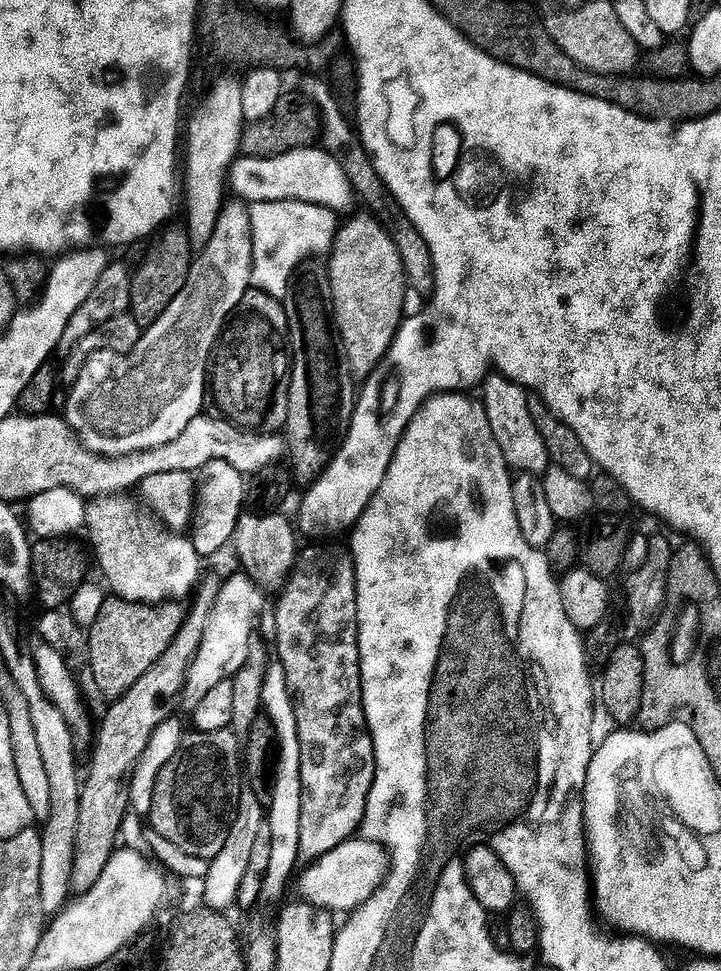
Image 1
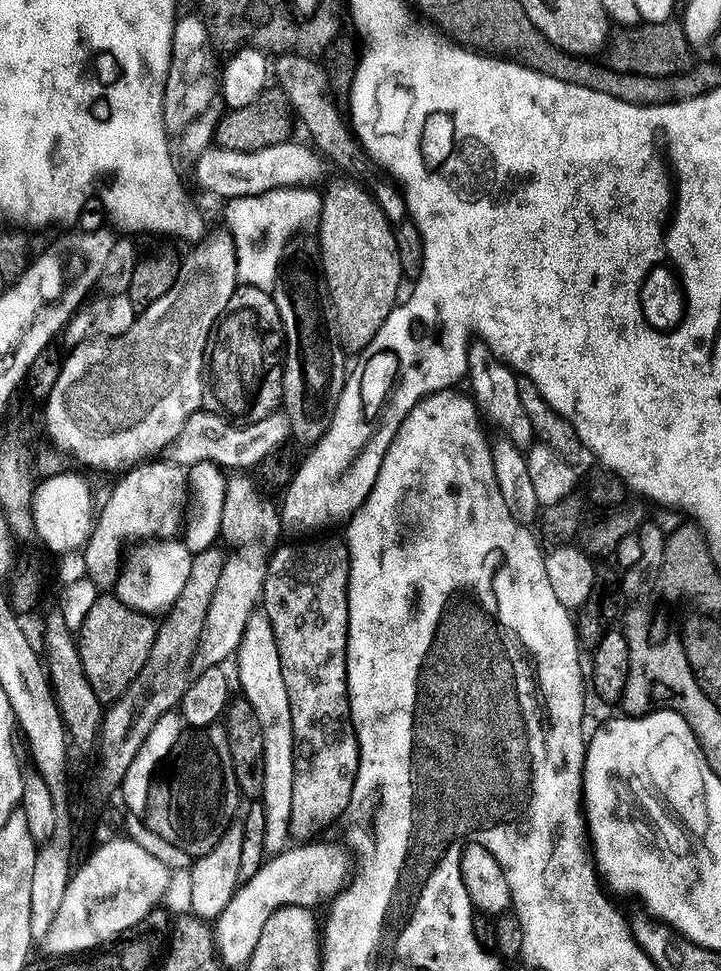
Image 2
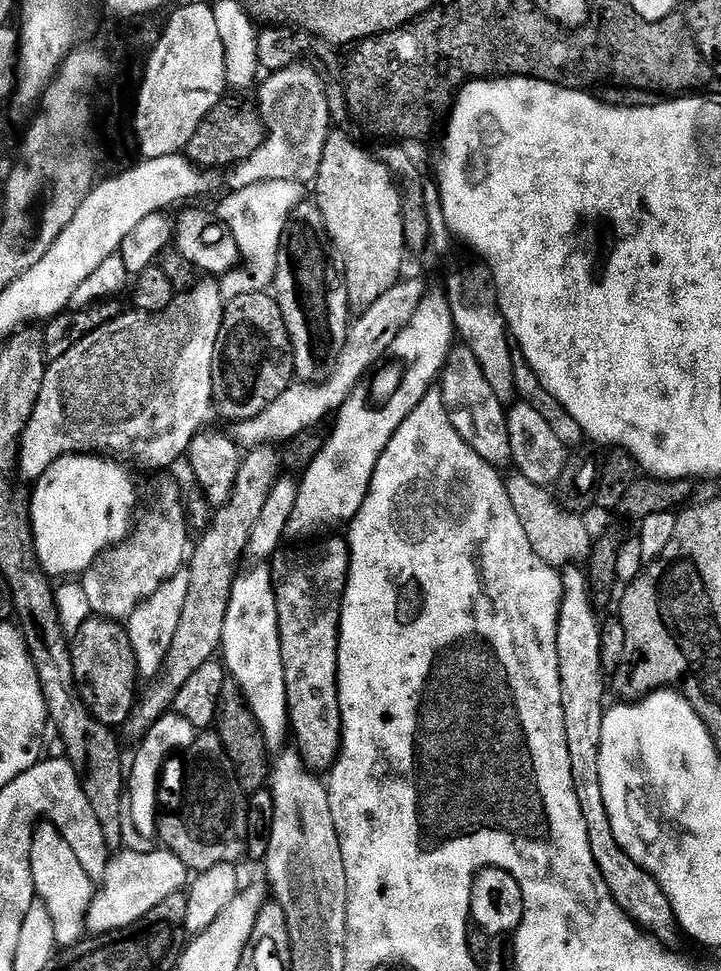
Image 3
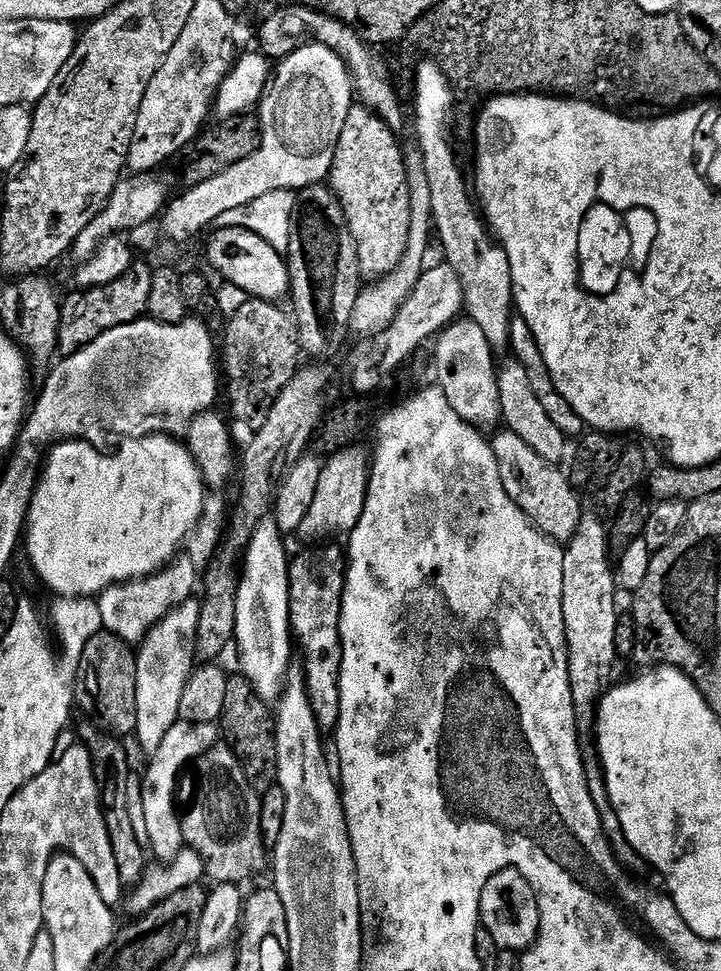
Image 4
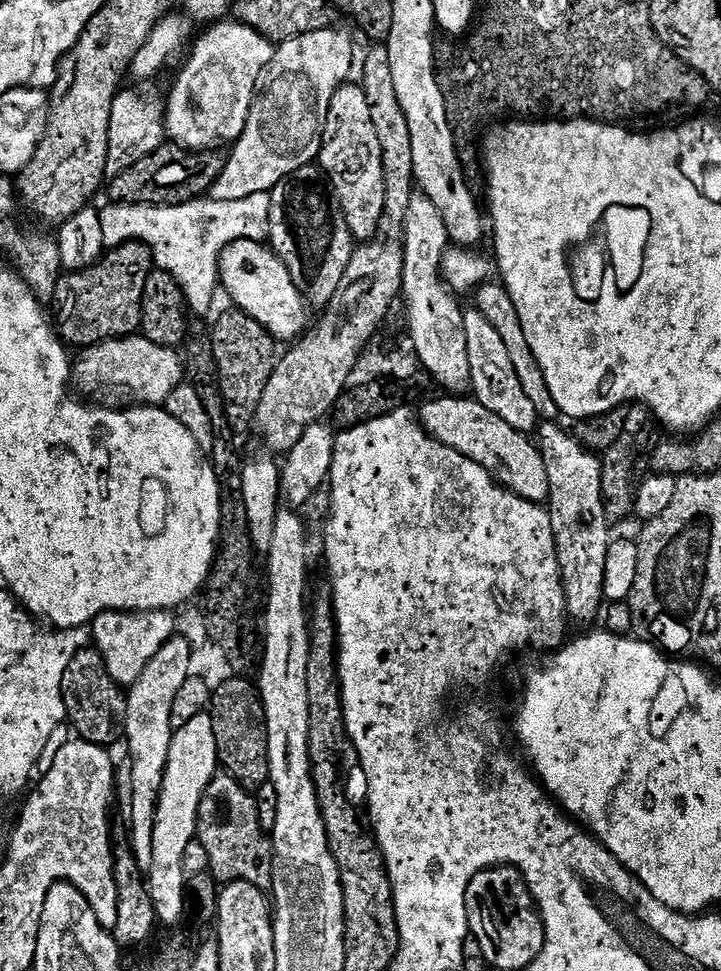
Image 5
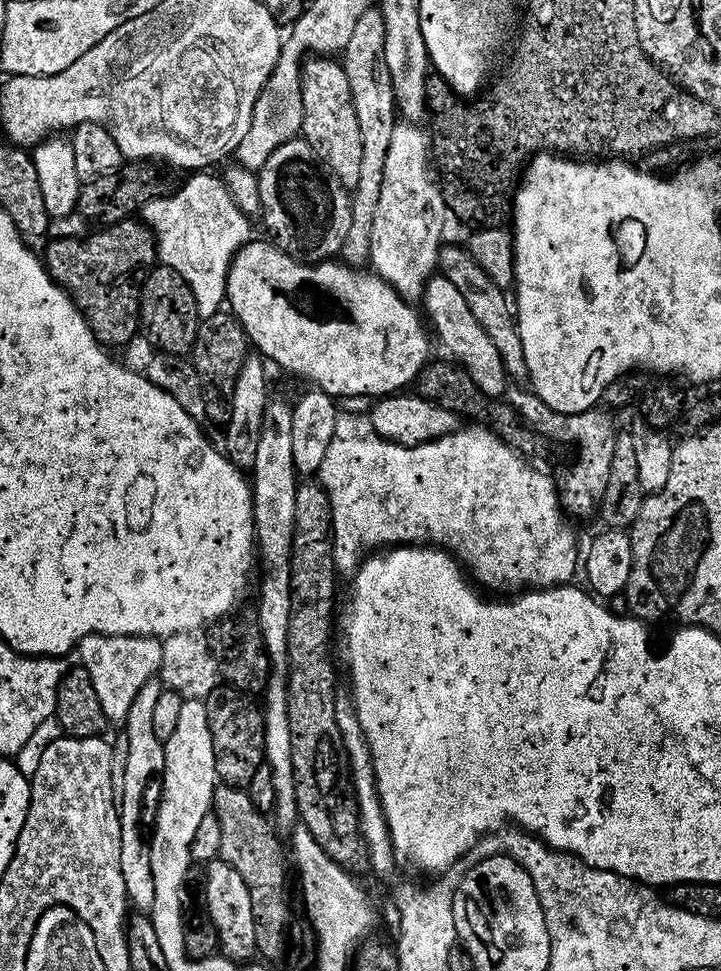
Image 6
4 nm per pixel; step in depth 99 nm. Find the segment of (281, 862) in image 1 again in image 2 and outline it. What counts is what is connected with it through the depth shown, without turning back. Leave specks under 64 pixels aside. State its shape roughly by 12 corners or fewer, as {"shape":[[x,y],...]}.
{"shape":[[250,618],[234,664],[266,746],[265,850],[294,833],[294,722],[274,626]]}

